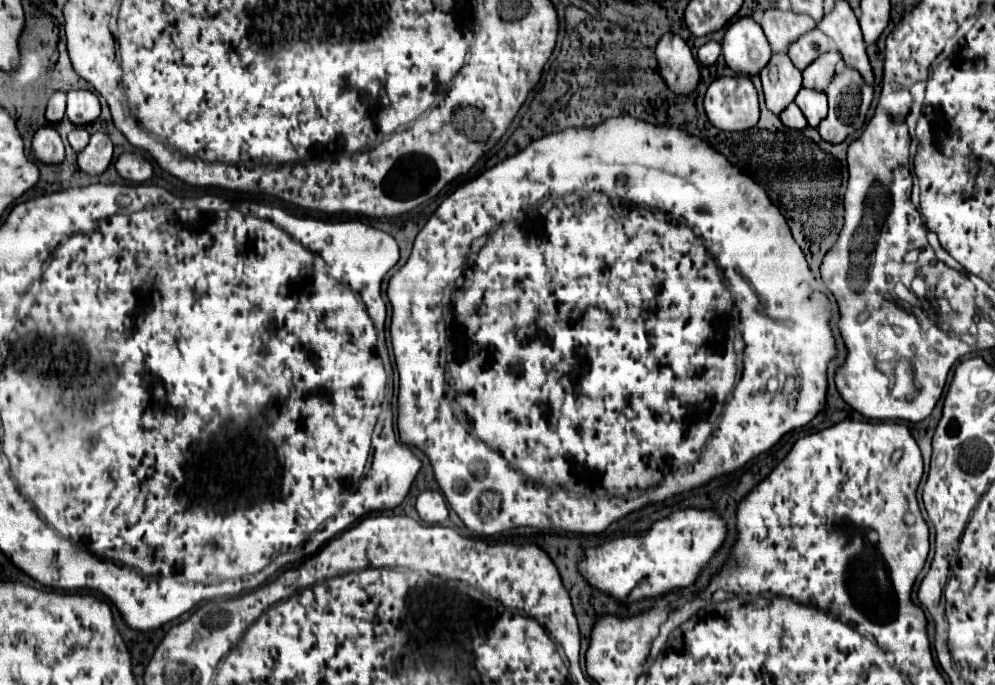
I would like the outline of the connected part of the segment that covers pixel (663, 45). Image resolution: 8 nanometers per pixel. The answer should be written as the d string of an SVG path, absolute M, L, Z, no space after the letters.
M666 32L656 46L656 56L660 62L660 74L676 94L688 94L696 88L700 78L698 64L690 46L678 34Z

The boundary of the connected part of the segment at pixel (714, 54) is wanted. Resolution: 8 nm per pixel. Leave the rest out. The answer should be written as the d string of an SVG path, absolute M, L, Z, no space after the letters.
M708 40L704 46L700 46L700 50L698 50L698 58L700 58L700 62L702 64L706 64L706 66L710 66L710 64L714 64L716 62L716 58L720 56L720 44L716 42L716 40Z

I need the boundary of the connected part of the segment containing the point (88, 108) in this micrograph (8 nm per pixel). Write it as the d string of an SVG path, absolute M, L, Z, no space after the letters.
M70 90L68 92L68 108L66 116L76 126L86 126L100 116L100 102L98 96L90 90Z

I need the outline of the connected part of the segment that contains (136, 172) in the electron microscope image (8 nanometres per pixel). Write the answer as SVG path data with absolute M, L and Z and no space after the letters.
M124 152L116 160L116 170L122 178L132 182L144 182L152 176L152 164L138 152Z

